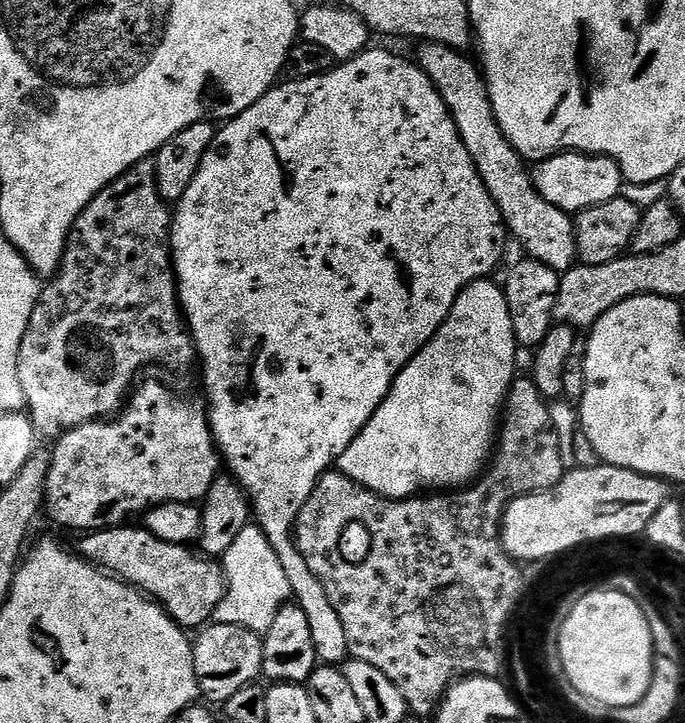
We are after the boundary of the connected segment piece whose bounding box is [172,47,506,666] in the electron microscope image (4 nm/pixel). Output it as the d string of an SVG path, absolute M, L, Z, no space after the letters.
M374 48L361 52L353 60L337 63L331 70L320 76L305 80L289 79L288 84L284 84L285 82L277 83L265 96L258 98L258 102L254 102L254 106L242 110L242 114L238 114L233 120L227 121L217 131L210 150L206 150L206 158L202 158L202 166L198 166L198 174L194 174L194 182L190 182L186 194L182 194L182 198L175 201L172 217L172 264L176 267L176 287L180 289L180 307L184 309L184 318L188 321L188 328L192 331L192 342L196 345L199 367L201 369L204 367L204 388L208 391L206 407L208 420L212 425L212 436L216 439L216 447L220 449L227 471L231 473L236 483L244 489L249 501L254 505L255 523L264 531L270 546L280 556L282 570L286 570L286 582L290 582L290 590L295 603L299 604L302 610L306 610L306 618L310 622L310 634L314 638L317 661L328 666L340 666L349 659L346 630L342 626L342 618L338 618L338 610L334 610L330 598L326 598L326 590L322 586L322 582L318 582L314 570L310 570L310 566L306 566L306 558L302 558L302 554L296 548L294 539L296 516L302 510L302 506L306 506L306 498L310 498L310 494L317 482L320 481L321 476L339 461L340 455L352 445L354 438L366 426L366 422L370 422L370 418L386 398L386 394L392 388L392 384L398 378L401 370L424 349L426 342L430 342L430 338L434 338L434 334L450 314L458 294L462 294L466 285L493 275L492 271L499 266L500 259L504 256L504 240L506 241L506 229L502 214L498 210L494 198L490 198L490 194L462 142L460 132L456 129L456 124L448 113L448 107L442 102L442 98L430 82L430 78L426 78L420 65L411 59L408 59L409 61L403 60L402 57L395 56L392 52L383 52L380 48Z

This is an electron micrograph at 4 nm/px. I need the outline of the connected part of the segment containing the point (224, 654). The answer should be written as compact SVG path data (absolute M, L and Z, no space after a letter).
M209 623L195 637L192 645L194 674L198 678L200 696L223 705L242 686L257 683L264 670L264 642L261 633L252 632L237 624Z

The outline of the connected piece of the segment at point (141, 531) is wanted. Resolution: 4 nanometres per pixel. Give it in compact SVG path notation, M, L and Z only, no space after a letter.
M132 526L81 535L79 555L155 600L181 628L203 629L215 617L224 597L223 567L187 544L162 542L162 538L150 534L143 526L128 527Z

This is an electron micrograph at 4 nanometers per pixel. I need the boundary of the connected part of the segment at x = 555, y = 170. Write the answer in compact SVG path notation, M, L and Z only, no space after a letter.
M560 152L548 160L539 161L531 169L531 173L538 194L542 194L542 198L546 198L546 202L558 206L563 212L569 214L579 214L586 211L587 208L598 206L602 202L617 199L626 183L624 175L620 173L619 166L609 156L585 156L582 152Z

